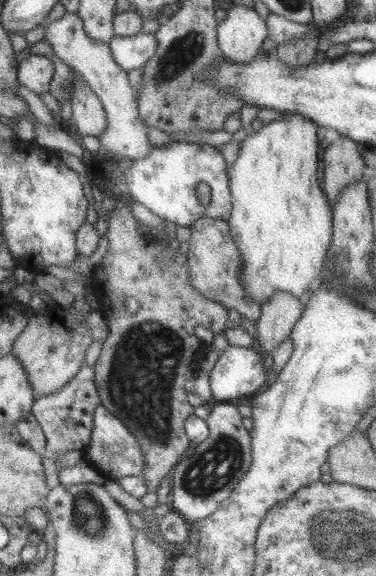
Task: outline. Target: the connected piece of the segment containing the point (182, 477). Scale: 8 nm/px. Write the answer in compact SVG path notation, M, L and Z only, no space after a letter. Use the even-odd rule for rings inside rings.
M225 402L218 403L218 405L209 409L204 421L209 429L209 434L204 441L194 445L194 455L196 457L194 459L182 459L178 465L173 466L169 474L172 507L189 525L214 513L219 503L229 496L229 493L234 489L238 480L242 479L251 464L251 437L242 423L242 416L238 413L236 405Z

